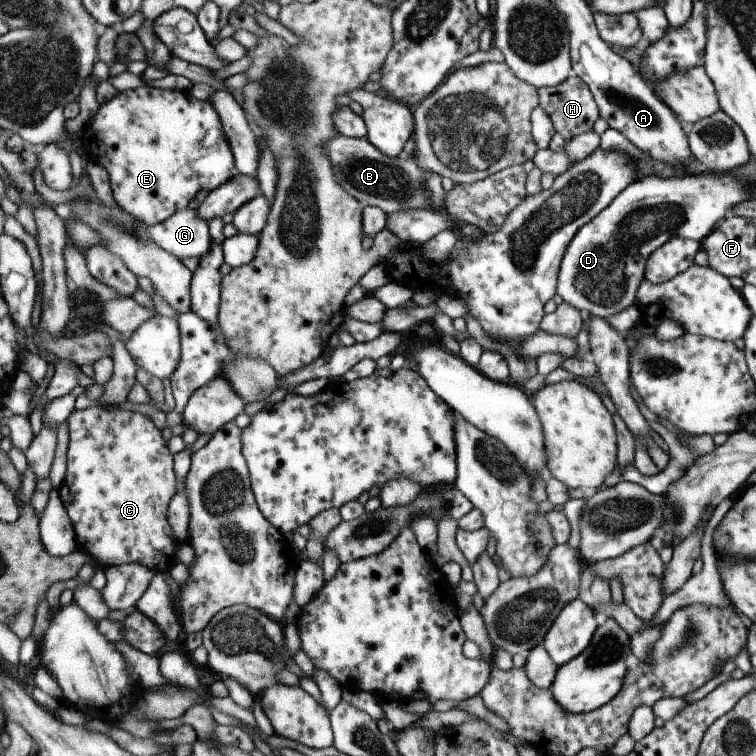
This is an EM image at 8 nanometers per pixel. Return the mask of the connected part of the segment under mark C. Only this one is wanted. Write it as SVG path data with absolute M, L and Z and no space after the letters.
M104 406L87 407L86 409L76 409L75 412L67 420L67 428L69 433L69 444L67 451L67 464L65 478L59 486L59 494L73 520L73 526L77 534L77 542L79 542L78 550L90 555L100 566L107 568L110 566L122 566L132 563L140 563L146 568L160 573L161 571L171 572L175 564L178 563L177 554L179 554L179 541L175 539L174 528L171 527L168 515L170 514L170 505L178 494L177 490L177 474L175 474L175 458L170 451L168 444L165 444L165 438L161 434L161 429L155 426L155 422L151 418L147 418L145 414L137 412L129 412L129 410L121 410L121 408L105 408Z

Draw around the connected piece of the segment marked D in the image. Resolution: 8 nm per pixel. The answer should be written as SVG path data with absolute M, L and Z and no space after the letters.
M705 172L697 174L691 177L676 177L671 179L661 179L656 177L646 177L643 179L636 179L622 194L619 194L615 201L607 206L606 210L603 210L602 214L599 214L591 223L584 225L582 229L573 241L570 248L567 250L566 256L563 258L562 270L558 279L558 294L564 301L575 306L581 312L587 312L591 315L596 315L604 318L611 318L619 312L623 312L629 306L635 306L637 302L637 293L640 283L643 282L644 270L646 269L647 258L657 249L662 246L667 240L670 240L673 236L683 239L690 239L700 243L704 240L706 235L709 235L712 229L724 218L727 218L725 214L734 205L743 203L744 201L755 199L754 198L754 185L749 189L740 179L735 179L732 175L727 174L713 174L711 172Z

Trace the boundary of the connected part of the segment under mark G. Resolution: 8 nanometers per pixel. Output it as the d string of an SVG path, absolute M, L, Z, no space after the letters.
M184 209L157 225L140 224L148 236L166 252L185 258L203 259L212 252L214 241L209 234L209 224L197 215L196 210Z

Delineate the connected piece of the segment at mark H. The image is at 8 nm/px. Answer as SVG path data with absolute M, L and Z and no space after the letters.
M576 74L558 86L542 87L539 93L540 106L566 143L593 130L595 120L601 117L592 91Z

